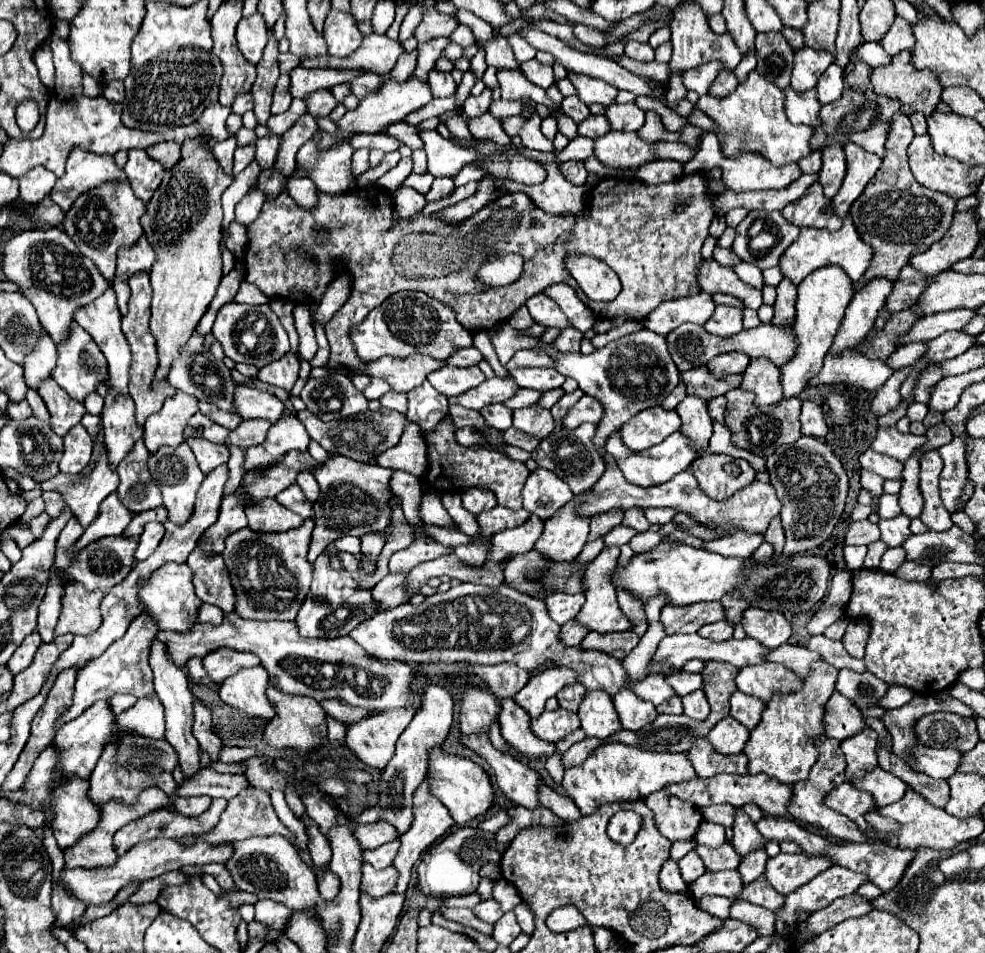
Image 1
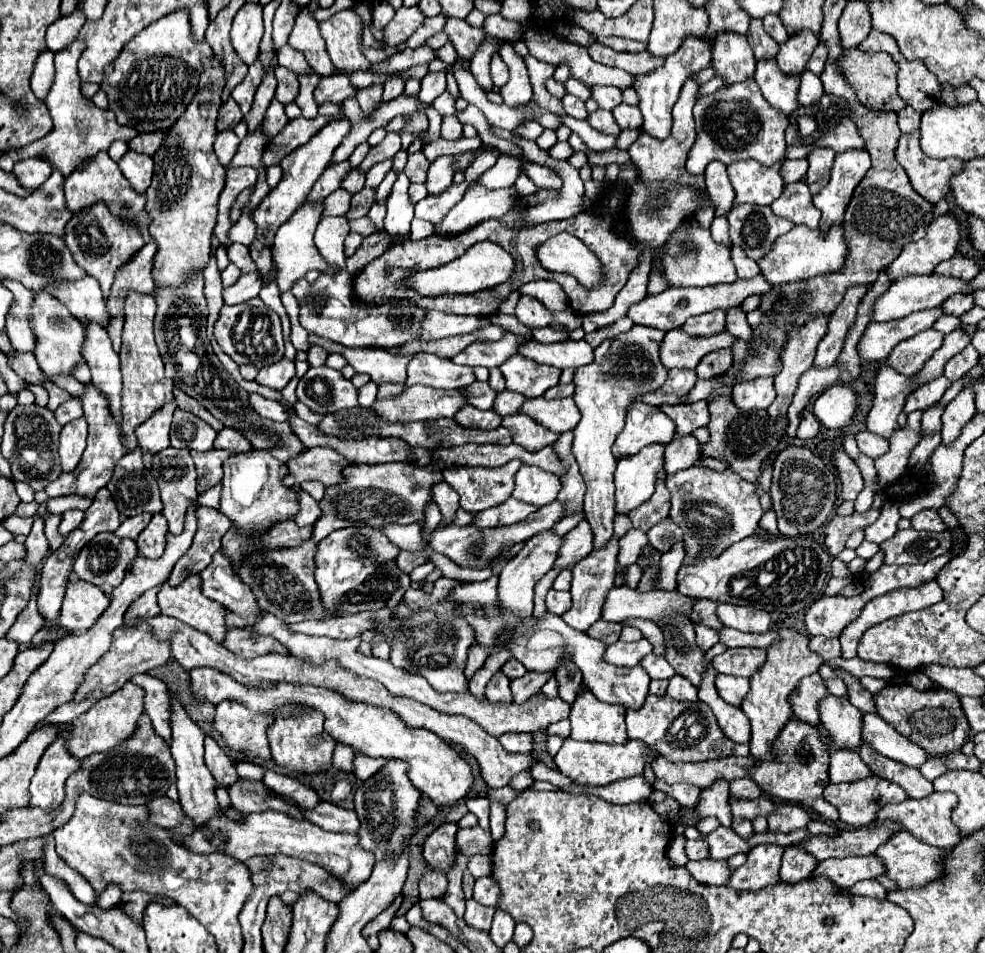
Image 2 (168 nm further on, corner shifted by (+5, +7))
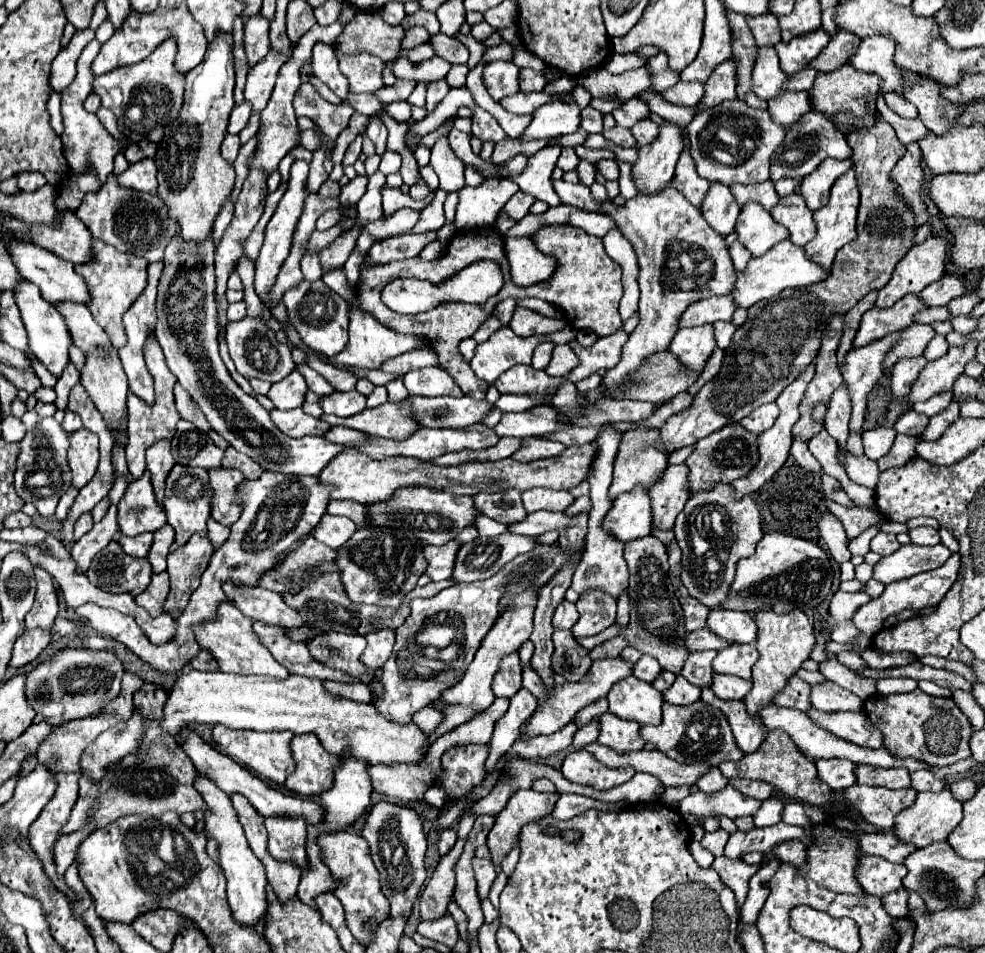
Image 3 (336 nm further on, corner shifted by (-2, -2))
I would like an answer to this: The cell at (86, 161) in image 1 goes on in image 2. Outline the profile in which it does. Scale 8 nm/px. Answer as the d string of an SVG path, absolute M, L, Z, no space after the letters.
M100 151L88 165L86 169L82 169L80 173L72 173L72 177L66 179L64 183L64 193L66 193L66 201L68 201L68 209L72 213L78 213L86 207L92 207L96 203L106 203L110 213L120 217L122 221L126 221L128 225L136 225L140 229L140 235L146 243L152 241L150 233L148 233L148 225L150 225L150 215L146 213L144 205L146 205L146 197L136 193L130 183L126 181L126 177L122 175L122 171L118 169L118 165L108 157L106 151Z

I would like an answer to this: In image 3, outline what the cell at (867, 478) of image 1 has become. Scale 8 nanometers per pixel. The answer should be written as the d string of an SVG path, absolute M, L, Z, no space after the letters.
M897 330L859 350L851 350L845 358L845 364L839 368L843 374L843 382L847 384L851 400L853 400L853 414L849 422L851 432L863 430L867 394L877 384L877 380L883 376L885 372L883 362L899 340L901 340L901 332Z

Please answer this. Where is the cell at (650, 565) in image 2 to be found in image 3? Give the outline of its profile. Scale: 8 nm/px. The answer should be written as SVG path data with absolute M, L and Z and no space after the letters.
M647 536L647 538L635 538L631 542L625 544L625 560L629 564L629 598L631 598L631 622L625 630L625 640L629 642L627 646L633 646L645 654L651 654L653 658L657 658L657 662L661 664L663 670L671 670L675 676L681 674L681 668L683 668L683 662L689 658L689 650L685 646L685 636L687 636L687 630L683 626L683 610L681 610L681 604L675 596L675 588L671 584L671 578L669 578L669 562L667 562L667 554L665 554L665 546L663 542L659 542L657 538L653 536Z

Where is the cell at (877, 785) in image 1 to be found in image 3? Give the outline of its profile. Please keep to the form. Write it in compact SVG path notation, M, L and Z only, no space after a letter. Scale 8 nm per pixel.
M815 760L815 766L819 770L819 778L823 778L825 784L829 784L835 792L841 792L849 786L857 784L855 778L855 766L847 760Z

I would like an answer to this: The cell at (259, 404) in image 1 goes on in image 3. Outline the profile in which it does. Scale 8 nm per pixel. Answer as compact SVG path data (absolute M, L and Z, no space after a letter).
M273 408L269 414L271 414L271 420L275 422L275 426L279 426L279 430L283 430L283 434L287 434L291 438L303 438L307 434L321 436L323 432L327 432L331 428L321 418L313 418L309 414L303 414L301 408L295 408L295 410Z

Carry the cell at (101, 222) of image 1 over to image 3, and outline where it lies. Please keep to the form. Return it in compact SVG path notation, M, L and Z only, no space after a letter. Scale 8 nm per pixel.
M93 238L93 256L87 264L75 264L75 272L87 280L87 286L91 290L91 314L97 320L97 324L109 334L115 348L121 348L127 342L121 316L125 310L135 302L135 298L143 292L147 286L147 260L133 254L123 254L115 250L115 246L107 246L101 238Z

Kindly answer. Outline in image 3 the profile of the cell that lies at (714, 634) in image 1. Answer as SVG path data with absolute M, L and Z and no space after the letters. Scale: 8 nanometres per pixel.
M705 650L705 652L693 652L685 666L683 666L683 672L681 676L685 676L687 680L691 680L695 686L707 686L711 684L711 678L713 678L713 670L711 670L711 662L715 658L715 650Z

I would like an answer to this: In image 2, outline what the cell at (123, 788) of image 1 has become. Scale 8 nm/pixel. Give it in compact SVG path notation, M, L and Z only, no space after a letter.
M134 683L124 685L112 697L104 697L104 701L96 701L86 713L82 713L72 723L58 725L58 735L66 739L66 749L76 758L86 757L92 753L114 749L120 741L128 739L136 731L136 721L144 711L144 689Z

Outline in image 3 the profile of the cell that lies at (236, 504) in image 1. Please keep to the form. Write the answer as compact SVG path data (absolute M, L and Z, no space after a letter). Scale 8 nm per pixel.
M193 534L185 546L169 554L167 572L171 576L171 592L165 602L165 612L189 604L191 594L199 588L199 578L207 568L211 554L211 540L201 534Z

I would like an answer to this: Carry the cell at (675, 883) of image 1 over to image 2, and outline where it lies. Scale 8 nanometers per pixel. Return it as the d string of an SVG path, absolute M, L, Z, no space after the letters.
M678 835L672 839L670 843L670 849L668 849L668 857L676 863L676 865L686 865L690 859L684 851L684 845L686 845L686 837L684 835Z

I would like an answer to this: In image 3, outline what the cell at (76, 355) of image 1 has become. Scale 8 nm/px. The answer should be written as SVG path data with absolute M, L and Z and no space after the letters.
M27 280L23 282L23 286L15 288L15 302L21 310L21 318L29 334L29 350L53 376L59 378L63 368L69 364L69 348L73 346L73 338L71 332L67 330L65 318L59 314L59 310L53 304L45 302L39 288Z

